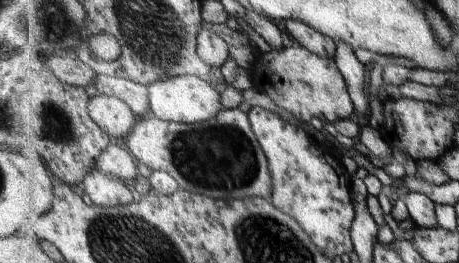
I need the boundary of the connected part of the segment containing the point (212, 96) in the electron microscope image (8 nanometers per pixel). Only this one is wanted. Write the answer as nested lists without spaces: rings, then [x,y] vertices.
[[[179,75],[149,84],[151,113],[166,121],[180,123],[208,123],[217,119],[226,109],[223,108],[221,92],[198,76]]]

